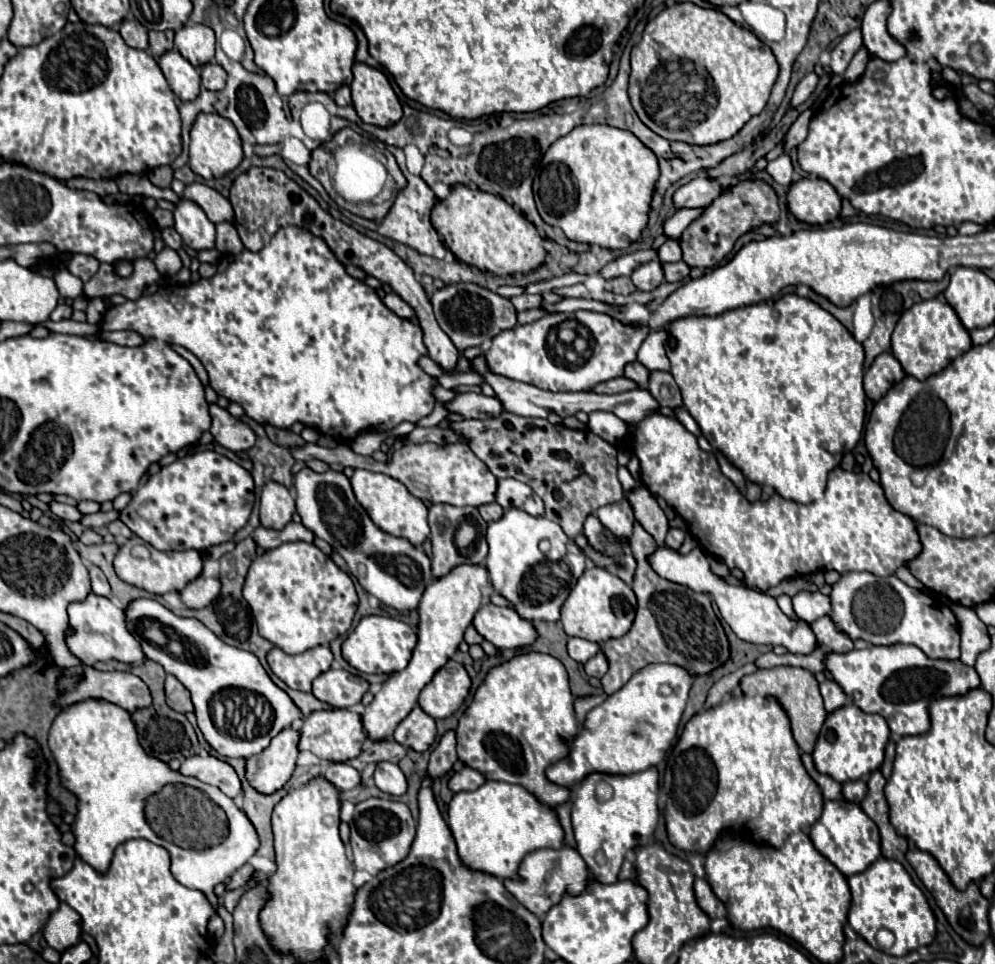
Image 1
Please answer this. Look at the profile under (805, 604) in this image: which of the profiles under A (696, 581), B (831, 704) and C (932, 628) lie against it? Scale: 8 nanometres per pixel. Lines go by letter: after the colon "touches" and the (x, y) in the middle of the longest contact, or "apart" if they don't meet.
A: touches (803, 620)
B: apart
C: touches (830, 604)

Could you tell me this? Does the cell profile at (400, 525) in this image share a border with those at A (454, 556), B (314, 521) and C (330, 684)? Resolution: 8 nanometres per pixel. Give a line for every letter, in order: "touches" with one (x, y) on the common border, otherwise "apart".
A: touches (428, 524)
B: touches (375, 523)
C: apart

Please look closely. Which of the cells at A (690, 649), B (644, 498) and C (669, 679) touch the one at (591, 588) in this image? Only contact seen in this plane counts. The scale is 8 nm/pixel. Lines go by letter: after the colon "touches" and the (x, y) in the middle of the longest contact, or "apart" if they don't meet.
A: touches (632, 622)
B: apart
C: apart

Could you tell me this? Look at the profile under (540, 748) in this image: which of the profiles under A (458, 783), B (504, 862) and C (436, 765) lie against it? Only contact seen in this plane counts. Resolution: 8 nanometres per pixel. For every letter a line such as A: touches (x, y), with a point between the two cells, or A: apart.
A: touches (478, 771)
B: touches (525, 788)
C: touches (456, 745)

